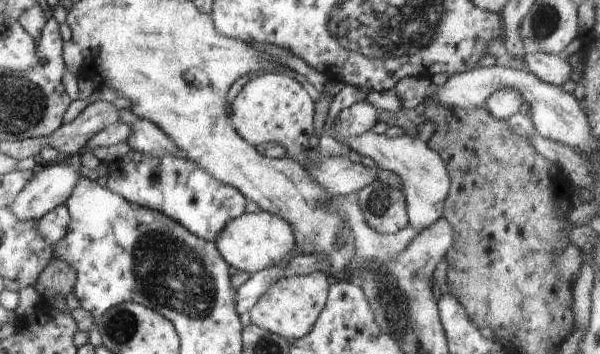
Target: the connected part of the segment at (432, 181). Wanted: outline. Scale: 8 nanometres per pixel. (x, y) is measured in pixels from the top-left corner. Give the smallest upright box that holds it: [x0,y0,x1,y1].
[344,131,450,234]

